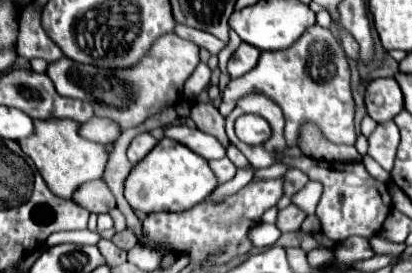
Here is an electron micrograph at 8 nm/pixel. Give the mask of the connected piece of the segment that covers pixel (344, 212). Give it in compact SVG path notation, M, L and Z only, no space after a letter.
M310 157L300 159L282 159L284 163L304 171L310 179L320 181L324 185L322 199L316 207L316 215L322 221L322 233L340 243L352 235L360 237L372 237L382 229L382 223L386 215L392 210L392 198L386 183L376 181L366 171L364 163L328 163L328 161L316 161Z

